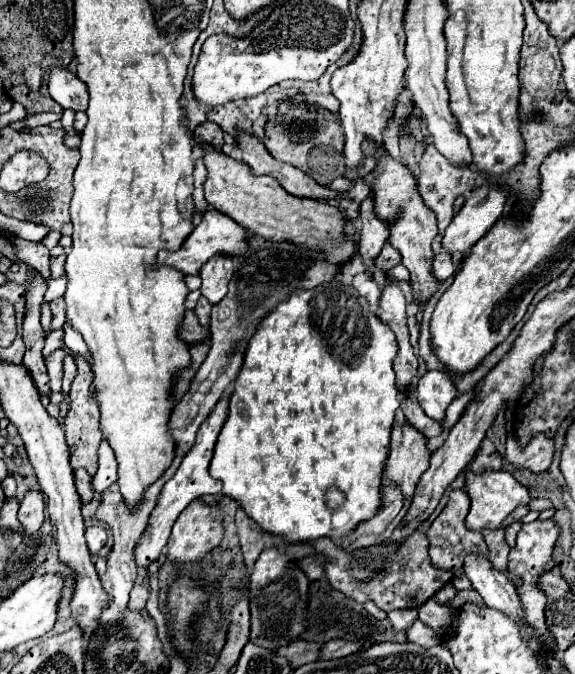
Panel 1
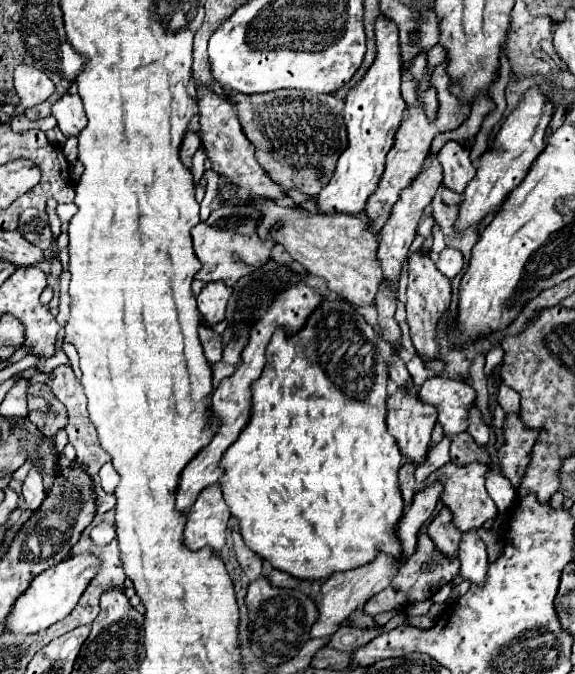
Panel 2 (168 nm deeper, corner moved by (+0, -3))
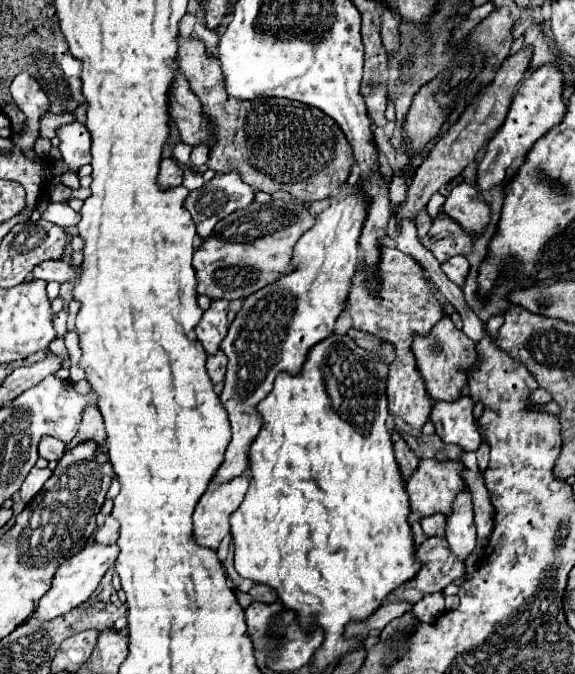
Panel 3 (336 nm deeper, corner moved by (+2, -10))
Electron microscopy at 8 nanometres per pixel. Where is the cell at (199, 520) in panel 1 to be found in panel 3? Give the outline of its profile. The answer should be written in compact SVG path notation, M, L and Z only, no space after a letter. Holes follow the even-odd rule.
M250 470L230 482L206 490L194 510L194 536L200 546L216 550L230 532L230 514L240 508L250 484Z

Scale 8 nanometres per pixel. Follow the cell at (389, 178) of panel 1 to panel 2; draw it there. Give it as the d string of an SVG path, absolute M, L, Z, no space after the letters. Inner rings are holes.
M422 249L412 253L408 257L408 299L406 299L406 311L408 311L408 325L412 343L422 359L438 359L438 343L436 343L436 325L440 315L450 305L450 281L436 269L430 253L424 253Z

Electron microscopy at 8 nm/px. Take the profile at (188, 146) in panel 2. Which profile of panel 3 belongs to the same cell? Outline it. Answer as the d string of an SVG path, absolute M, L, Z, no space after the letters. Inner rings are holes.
M164 158L160 162L160 172L156 180L158 180L160 190L170 190L182 184L182 170L176 166L174 158Z

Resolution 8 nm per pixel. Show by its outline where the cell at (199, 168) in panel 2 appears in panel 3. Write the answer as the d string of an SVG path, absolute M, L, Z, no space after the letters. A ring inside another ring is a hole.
M200 142L198 146L192 148L190 160L192 160L196 166L204 166L204 164L206 164L206 158L208 158L208 146L206 146L204 142Z

